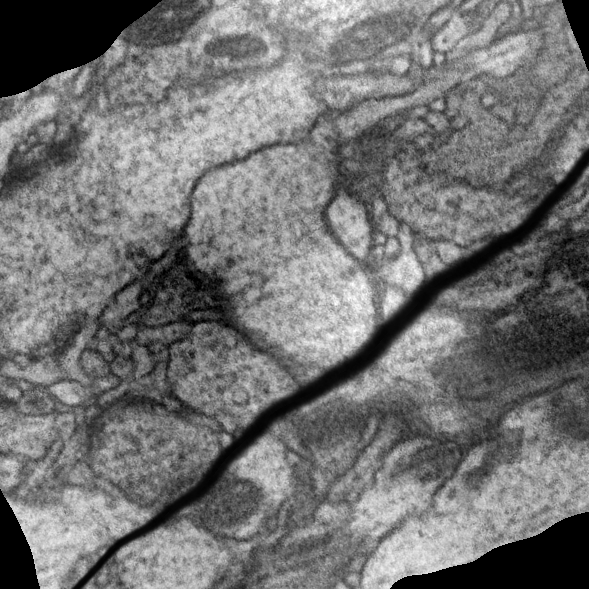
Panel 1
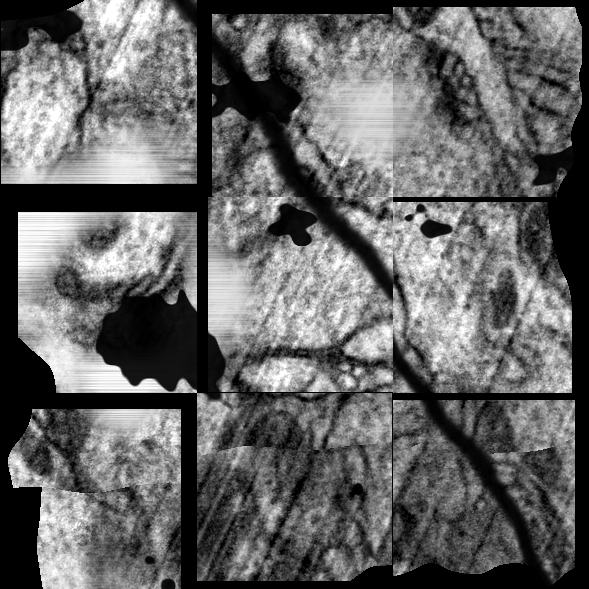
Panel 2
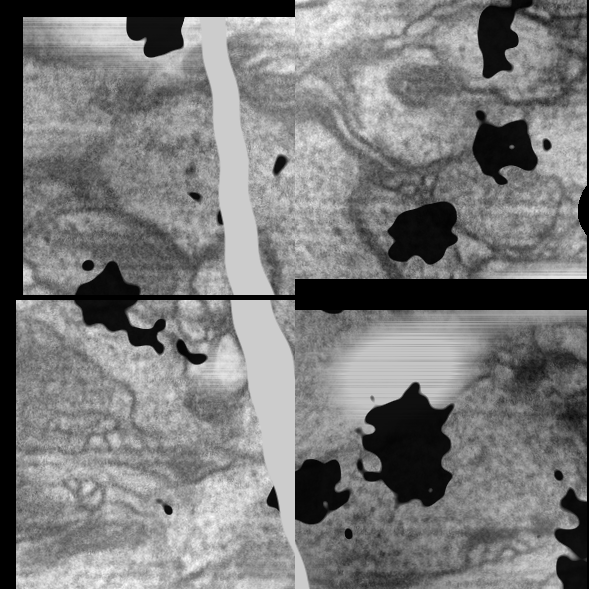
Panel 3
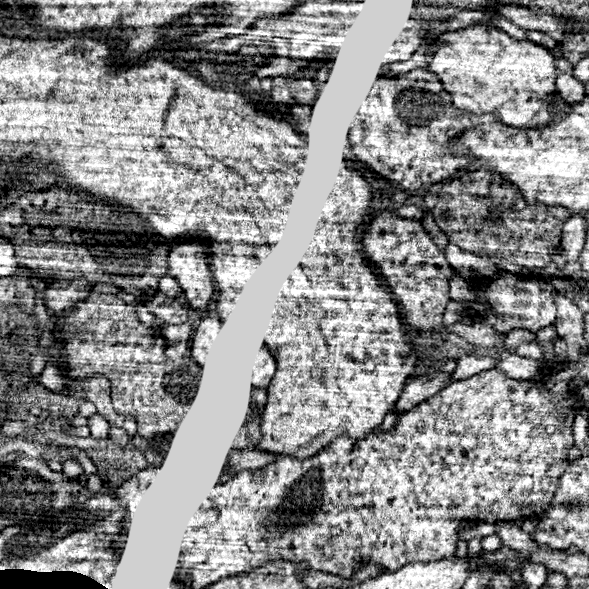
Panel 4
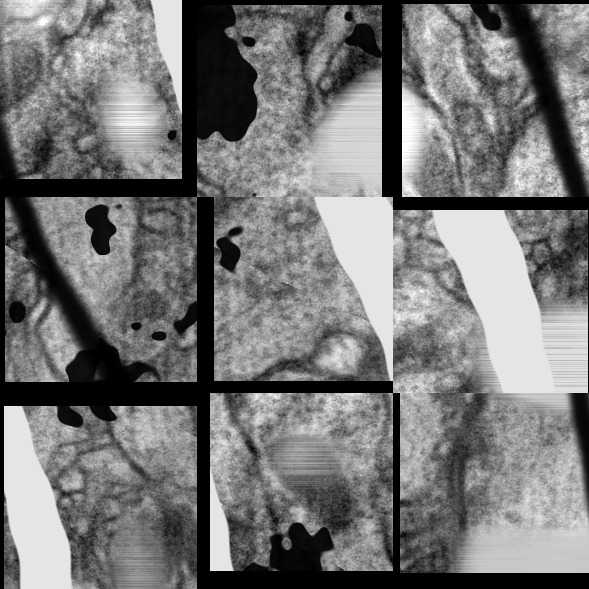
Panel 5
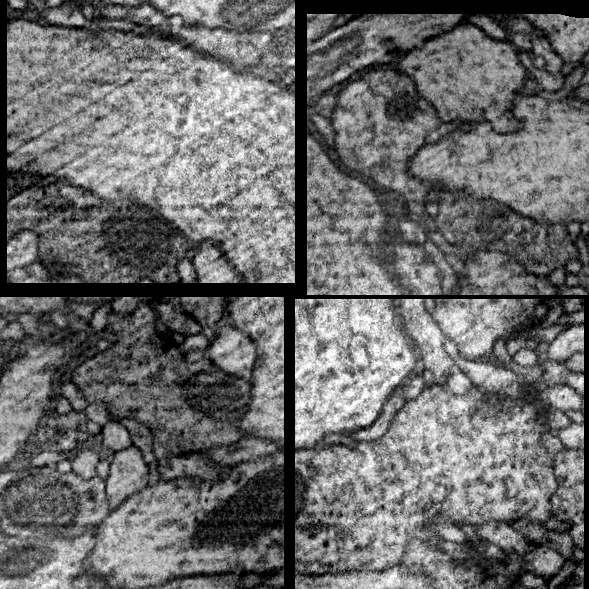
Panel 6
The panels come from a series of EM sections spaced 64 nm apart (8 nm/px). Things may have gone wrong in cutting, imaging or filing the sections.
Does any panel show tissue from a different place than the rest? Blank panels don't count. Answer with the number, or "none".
none

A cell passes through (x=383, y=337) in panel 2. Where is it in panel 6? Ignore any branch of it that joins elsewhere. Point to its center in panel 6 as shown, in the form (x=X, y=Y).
(x=232, y=352)

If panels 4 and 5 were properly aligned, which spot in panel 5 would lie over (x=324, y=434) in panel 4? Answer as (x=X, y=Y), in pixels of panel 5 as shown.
(x=233, y=441)

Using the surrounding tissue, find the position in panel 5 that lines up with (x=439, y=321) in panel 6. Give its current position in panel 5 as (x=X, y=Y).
(x=449, y=355)

